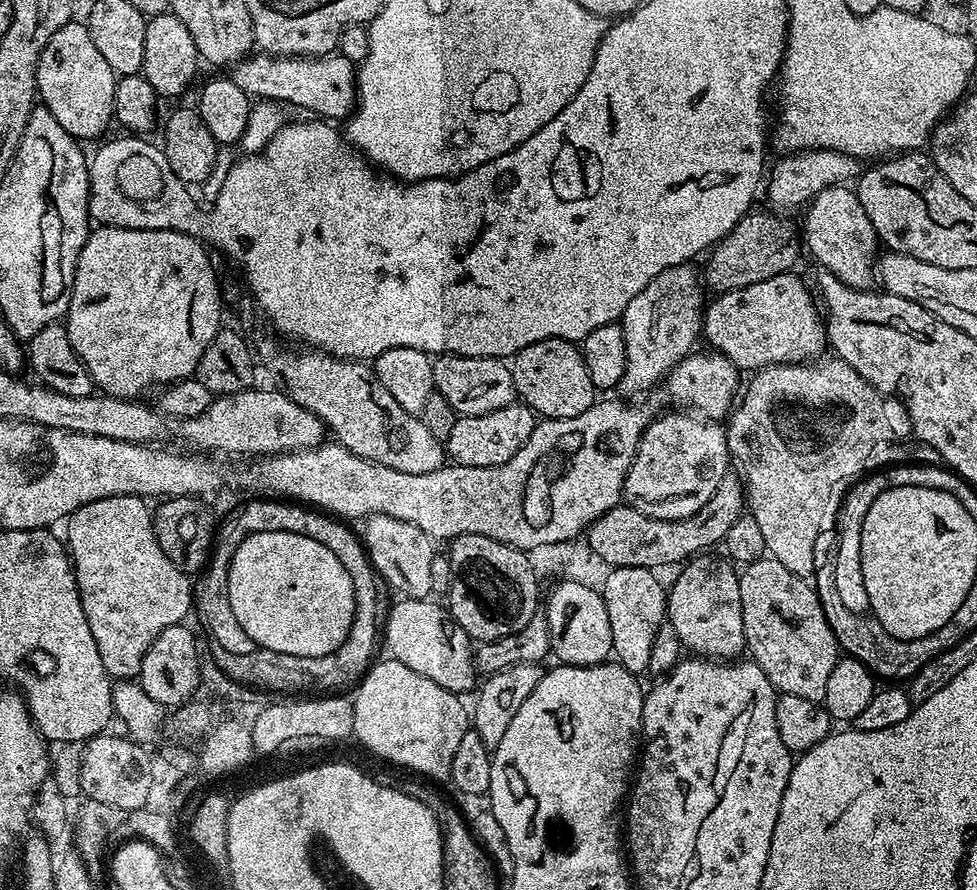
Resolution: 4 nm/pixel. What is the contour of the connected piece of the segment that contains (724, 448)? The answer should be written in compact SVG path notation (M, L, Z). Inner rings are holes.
M672 410L649 423L644 437L640 440L638 450L634 454L634 462L626 474L623 499L634 510L659 520L681 520L706 506L710 502L710 494L718 490L718 482L722 482L725 472L730 468L728 455L728 437L719 423L701 418L688 410Z

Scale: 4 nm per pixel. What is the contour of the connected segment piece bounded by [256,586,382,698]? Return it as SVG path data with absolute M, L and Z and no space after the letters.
M354 586L356 613L352 619L350 630L338 646L325 656L299 656L284 654L288 658L288 684L276 686L274 682L256 682L256 690L264 694L279 694L284 698L315 698L317 696L338 696L348 694L364 679L365 672L372 667L376 652L376 639L382 636L382 612L378 606L382 602L382 592L360 592L360 586Z

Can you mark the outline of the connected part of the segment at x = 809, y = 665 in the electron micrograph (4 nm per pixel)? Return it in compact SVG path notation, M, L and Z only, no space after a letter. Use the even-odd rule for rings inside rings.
M761 558L743 565L740 577L742 626L747 655L770 678L780 694L798 694L821 703L830 670L841 659L842 649L820 605L820 596L805 577L796 576L782 562Z

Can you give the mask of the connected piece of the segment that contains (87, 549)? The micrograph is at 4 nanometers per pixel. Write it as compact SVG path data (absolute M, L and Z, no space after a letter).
M111 496L110 498L102 498L98 502L84 504L79 510L73 512L66 521L66 527L68 527L66 548L70 553L72 569L76 572L76 585L80 591L82 610L86 614L86 622L90 622L90 634L94 634L94 646L98 646L98 654L102 658L102 666L106 666L109 676L115 678L117 681L139 677L142 658L146 658L146 650L150 650L154 638L158 638L158 634L162 634L162 630L181 623L185 619L183 616L187 612L189 615L193 611L193 581L189 579L181 568L174 566L174 562L170 562L170 558L166 558L162 546L158 546L158 538L152 525L154 512L151 507L147 508L144 504L147 503L139 496Z

